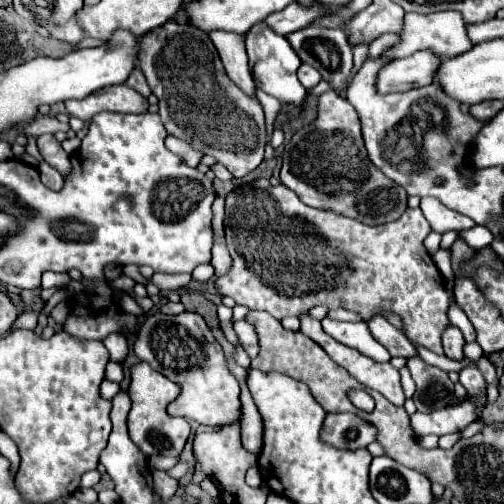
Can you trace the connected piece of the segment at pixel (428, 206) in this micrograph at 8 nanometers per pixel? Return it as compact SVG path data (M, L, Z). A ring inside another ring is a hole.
M423 197L421 199L421 211L423 211L425 219L429 221L429 225L435 233L463 231L463 229L471 229L475 225L475 221L471 221L469 217L465 217L465 215L445 207L445 205L441 205L433 197Z

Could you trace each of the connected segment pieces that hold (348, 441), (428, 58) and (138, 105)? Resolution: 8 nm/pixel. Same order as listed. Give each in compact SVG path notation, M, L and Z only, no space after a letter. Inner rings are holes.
M331 413L325 419L321 439L341 449L361 449L377 437L375 425L353 413Z
M431 49L417 51L411 57L397 59L387 63L377 77L379 93L393 93L393 91L407 91L413 87L423 87L435 81L437 69L441 67L443 59L437 57Z
M113 85L101 91L91 93L85 99L65 101L65 109L71 117L79 117L83 121L91 121L93 115L101 111L115 111L115 113L145 113L149 107L147 99L141 97L127 85Z

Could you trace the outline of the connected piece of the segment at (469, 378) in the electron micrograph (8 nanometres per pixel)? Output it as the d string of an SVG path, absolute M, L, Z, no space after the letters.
M465 367L459 373L459 383L467 389L471 399L479 399L487 391L487 383L485 383L485 379L477 367Z

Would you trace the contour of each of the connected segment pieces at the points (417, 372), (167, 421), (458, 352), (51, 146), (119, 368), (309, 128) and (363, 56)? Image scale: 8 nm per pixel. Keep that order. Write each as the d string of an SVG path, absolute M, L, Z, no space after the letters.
M419 355L411 357L407 361L407 367L417 385L417 391L413 395L417 411L431 413L447 407L453 401L453 383L447 371L427 365Z
M137 363L131 367L131 385L129 397L133 407L129 411L129 437L131 441L147 455L163 455L163 457L179 457L183 445L189 437L189 423L183 417L167 415L167 405L179 395L179 385L169 381L165 375L157 373L149 363Z
M449 327L443 333L443 349L445 349L445 355L449 359L463 359L465 357L463 345L465 345L465 339L457 327Z
M44 134L41 137L37 137L37 145L39 145L39 153L41 157L53 165L55 169L61 171L61 175L67 175L67 171L71 169L71 161L69 161L69 155L63 151L61 143L53 137L52 134Z
M111 361L111 363L107 365L105 379L109 379L109 381L115 381L115 383L121 383L121 381L123 381L123 365L121 365L121 363L115 363L115 361Z
M335 91L319 95L317 117L299 129L283 149L281 183L297 197L317 209L329 209L365 225L379 225L399 219L407 209L407 193L385 177L367 157L361 123L353 105Z
M357 43L353 53L355 53L355 67L353 67L353 73L355 73L369 57L369 43Z

